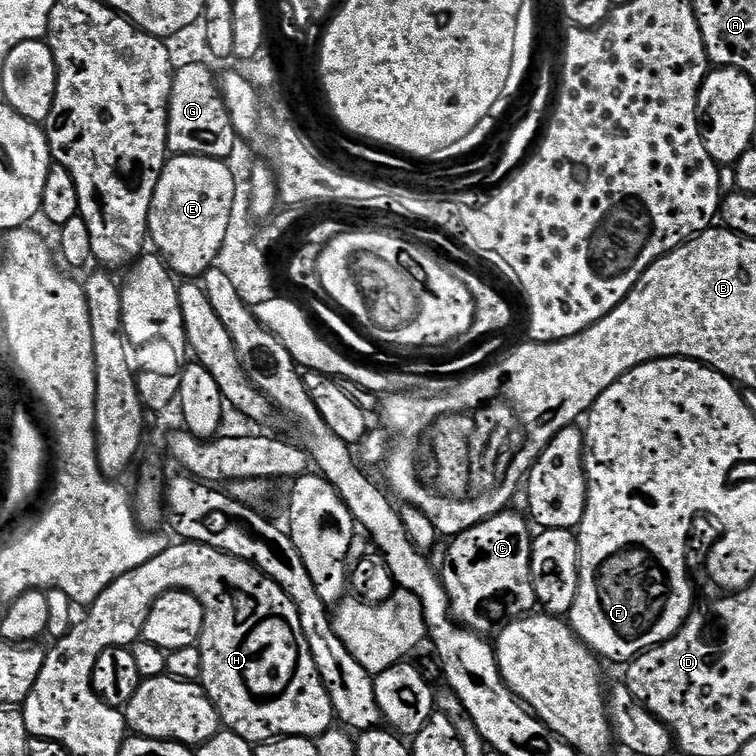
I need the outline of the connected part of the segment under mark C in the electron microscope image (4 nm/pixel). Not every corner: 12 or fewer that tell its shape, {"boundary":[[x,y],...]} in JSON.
{"boundary":[[512,511],[451,537],[442,579],[472,632],[537,607],[534,532]]}

